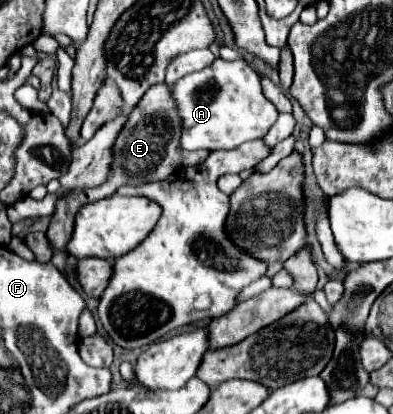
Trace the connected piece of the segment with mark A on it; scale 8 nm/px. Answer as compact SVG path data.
M215 59L209 67L173 83L171 97L181 117L179 145L187 151L235 149L245 141L261 139L279 117L275 105L263 95L261 77L243 59Z

